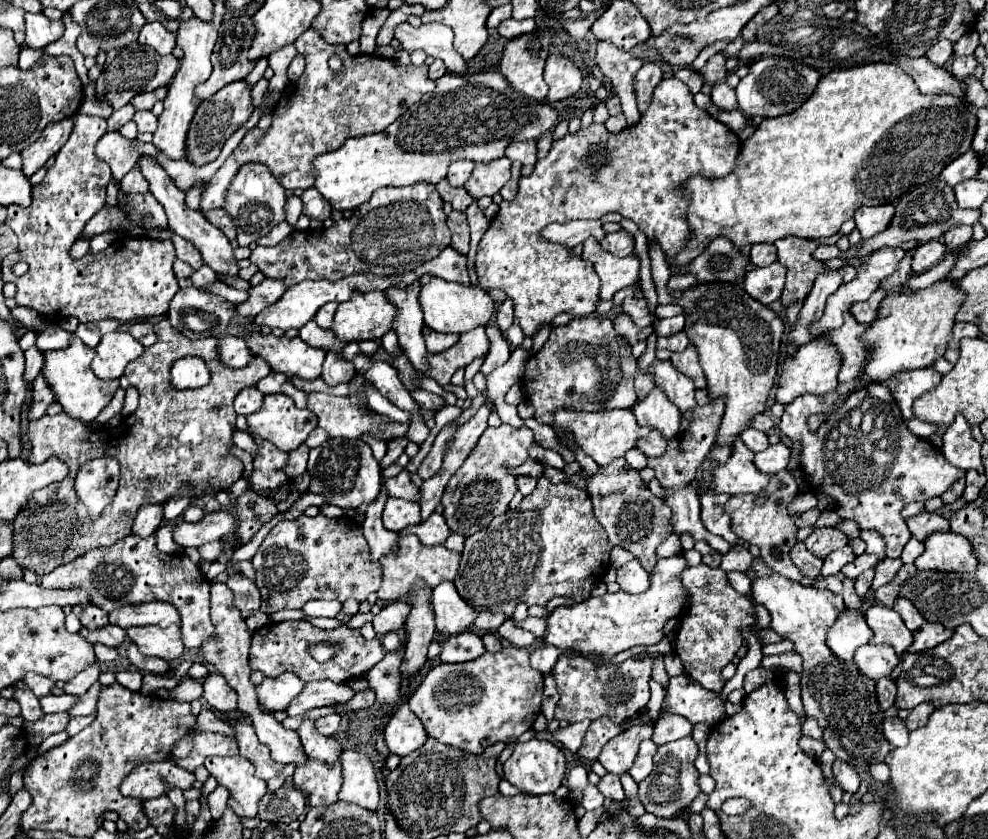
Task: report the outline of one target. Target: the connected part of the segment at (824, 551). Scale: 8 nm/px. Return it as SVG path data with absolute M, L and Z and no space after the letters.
M836 527L816 529L814 535L816 535L816 543L812 545L812 553L818 559L826 559L828 553L832 553L832 551L836 551L848 543L848 537L842 531L838 531Z

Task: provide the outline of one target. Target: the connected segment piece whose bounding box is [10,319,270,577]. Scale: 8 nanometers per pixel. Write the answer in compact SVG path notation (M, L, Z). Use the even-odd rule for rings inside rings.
M168 319L158 321L154 325L154 333L158 335L158 341L152 347L146 347L144 353L138 359L130 362L124 372L130 385L136 387L139 392L138 409L132 415L124 417L116 427L90 429L86 423L76 421L76 419L68 417L66 413L58 413L54 417L44 415L42 419L28 423L28 435L30 435L32 447L30 447L30 455L26 457L26 461L28 463L44 463L44 459L58 457L58 459L66 461L68 475L66 475L66 479L52 483L52 485L44 487L42 491L34 491L34 495L30 495L30 503L14 519L14 551L10 555L16 559L16 563L22 569L30 569L42 577L42 575L54 571L54 567L66 565L66 563L82 557L86 551L92 551L94 547L114 545L116 541L130 535L134 515L142 507L142 503L148 495L152 495L150 503L166 503L172 497L190 497L196 491L210 495L210 493L228 489L234 481L238 481L242 477L242 469L244 469L242 461L228 453L228 447L232 445L232 433L236 429L234 397L244 387L256 385L262 377L266 377L270 373L270 367L260 357L254 357L242 369L222 367L222 363L218 361L218 353L216 353L218 339L190 341L188 337L178 335L178 331L170 325ZM190 355L198 355L200 359L206 359L206 365L210 367L210 383L200 389L178 391L176 387L170 387L170 367L174 365L174 361L178 361L182 357L190 357ZM98 457L118 459L122 473L120 473L120 487L118 487L114 501L102 511L102 515L98 515L98 519L90 519L86 507L82 507L76 499L74 477L82 463L98 459Z

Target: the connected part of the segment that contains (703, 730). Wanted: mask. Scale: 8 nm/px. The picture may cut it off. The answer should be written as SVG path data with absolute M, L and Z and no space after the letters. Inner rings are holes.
M698 723L694 725L692 737L694 738L694 741L699 746L698 748L699 748L700 754L706 753L706 743L707 743L709 732L710 732L708 730L709 730L709 726L707 726L704 723Z

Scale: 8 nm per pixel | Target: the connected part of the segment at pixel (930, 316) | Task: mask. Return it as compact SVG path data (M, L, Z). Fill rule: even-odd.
M946 277L920 291L888 295L880 305L878 319L864 333L864 341L870 343L870 355L858 383L866 385L872 381L884 381L900 371L930 367L944 355L950 343L954 315L962 307L964 297L966 295L960 291L958 283L946 283Z

